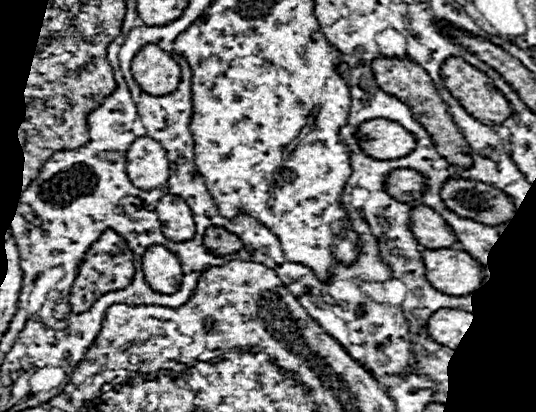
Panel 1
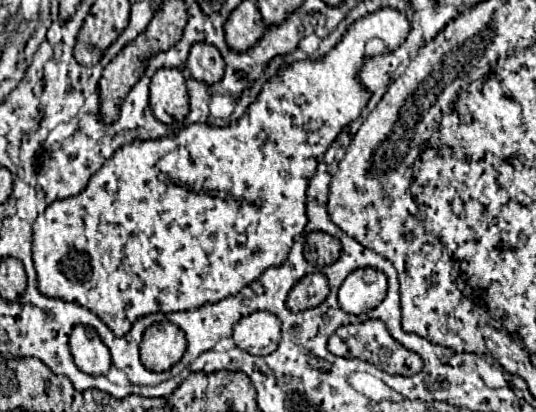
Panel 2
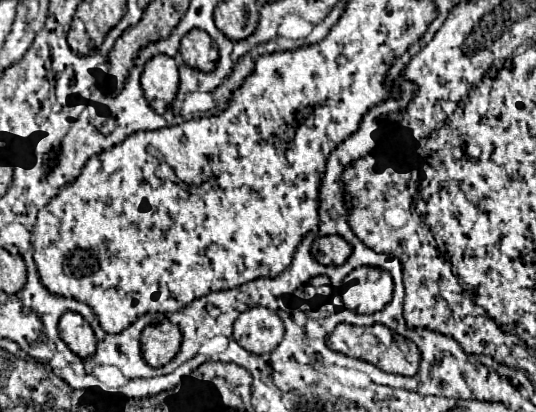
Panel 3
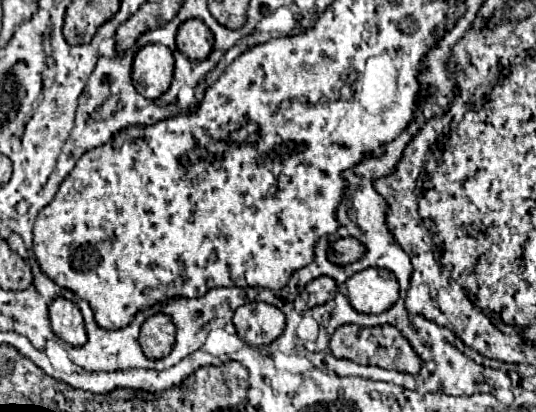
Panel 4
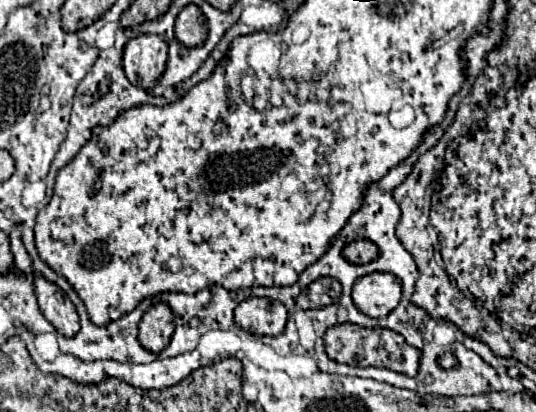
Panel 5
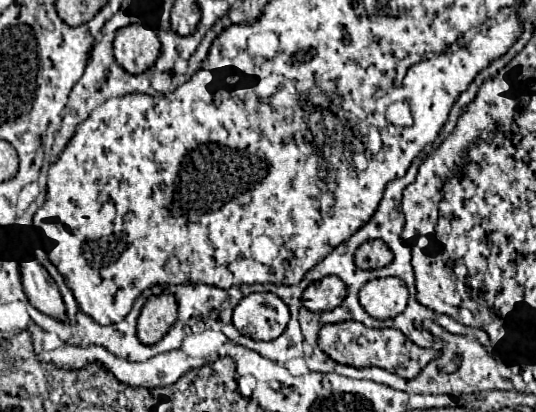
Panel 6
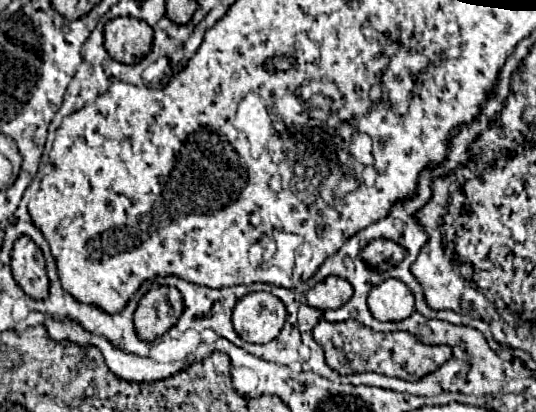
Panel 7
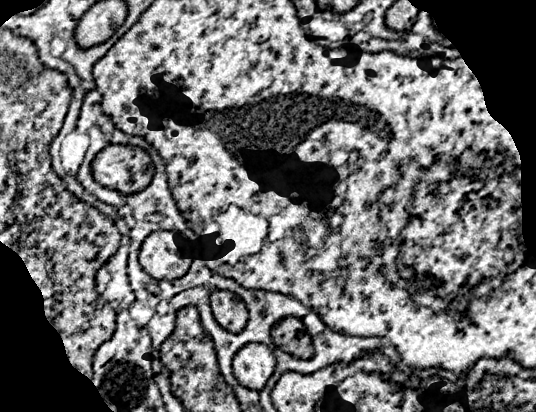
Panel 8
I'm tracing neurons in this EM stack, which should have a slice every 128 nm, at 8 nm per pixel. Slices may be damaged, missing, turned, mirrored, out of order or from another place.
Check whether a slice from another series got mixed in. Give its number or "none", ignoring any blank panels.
none

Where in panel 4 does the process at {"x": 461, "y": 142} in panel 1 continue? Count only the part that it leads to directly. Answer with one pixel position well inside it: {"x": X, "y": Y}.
{"x": 166, "y": 1}

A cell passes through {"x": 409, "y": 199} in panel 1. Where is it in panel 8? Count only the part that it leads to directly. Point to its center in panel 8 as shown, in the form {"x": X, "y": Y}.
{"x": 399, "y": 18}

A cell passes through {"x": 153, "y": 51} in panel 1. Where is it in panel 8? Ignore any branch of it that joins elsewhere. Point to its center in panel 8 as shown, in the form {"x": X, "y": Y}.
{"x": 126, "y": 170}

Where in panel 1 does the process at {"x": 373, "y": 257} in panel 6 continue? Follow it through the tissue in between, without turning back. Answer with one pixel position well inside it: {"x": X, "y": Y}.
{"x": 220, "y": 241}

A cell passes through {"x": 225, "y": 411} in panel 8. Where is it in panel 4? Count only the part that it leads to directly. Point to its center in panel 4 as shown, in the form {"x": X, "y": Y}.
{"x": 386, "y": 346}

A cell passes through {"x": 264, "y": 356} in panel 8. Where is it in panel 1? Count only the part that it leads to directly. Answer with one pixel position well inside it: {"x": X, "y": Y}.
{"x": 162, "y": 272}

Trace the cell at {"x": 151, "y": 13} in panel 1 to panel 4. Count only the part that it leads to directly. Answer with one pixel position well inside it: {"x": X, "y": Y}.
{"x": 67, "y": 322}

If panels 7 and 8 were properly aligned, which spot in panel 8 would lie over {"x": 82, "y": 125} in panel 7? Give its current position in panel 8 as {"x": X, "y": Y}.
{"x": 238, "y": 5}

